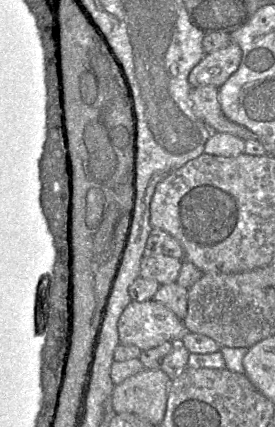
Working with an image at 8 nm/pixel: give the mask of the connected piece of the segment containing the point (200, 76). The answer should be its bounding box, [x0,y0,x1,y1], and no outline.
[190,42,241,88]

